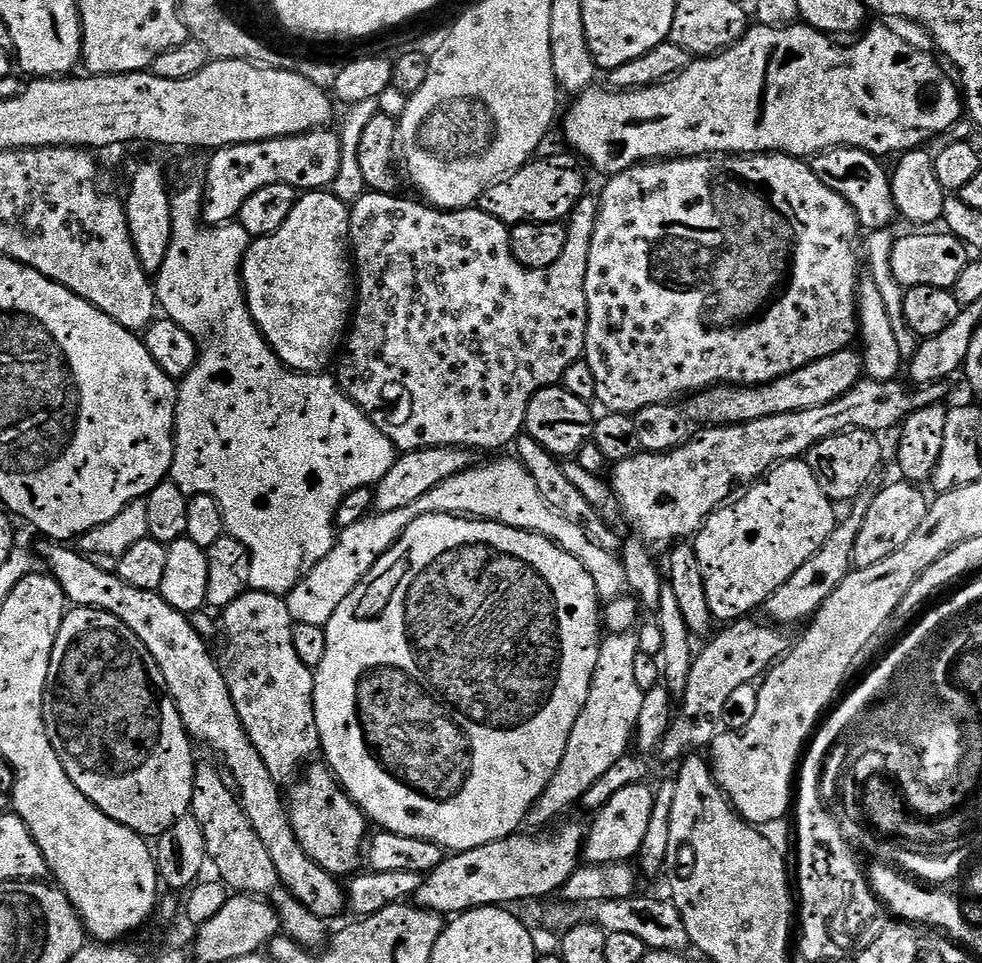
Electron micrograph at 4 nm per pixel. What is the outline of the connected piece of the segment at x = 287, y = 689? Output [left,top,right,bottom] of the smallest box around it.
[218,590,321,786]

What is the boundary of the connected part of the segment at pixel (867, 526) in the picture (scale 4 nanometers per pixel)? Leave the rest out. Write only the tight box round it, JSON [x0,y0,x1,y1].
[852,482,929,568]

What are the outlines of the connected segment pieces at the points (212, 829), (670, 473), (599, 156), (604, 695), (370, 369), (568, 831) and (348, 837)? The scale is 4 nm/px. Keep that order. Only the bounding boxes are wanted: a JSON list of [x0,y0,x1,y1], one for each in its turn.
[[190,763,281,897],[611,378,948,614],[564,22,966,177],[527,634,644,830],[334,191,600,453],[414,824,586,914],[287,763,370,878]]

